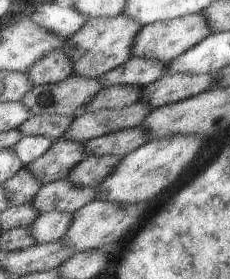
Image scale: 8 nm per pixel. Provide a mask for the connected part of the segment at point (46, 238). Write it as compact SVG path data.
M43 212L36 217L36 220L28 228L31 230L35 242L39 245L56 243L68 230L70 223L72 223L72 218L73 215L65 212Z

